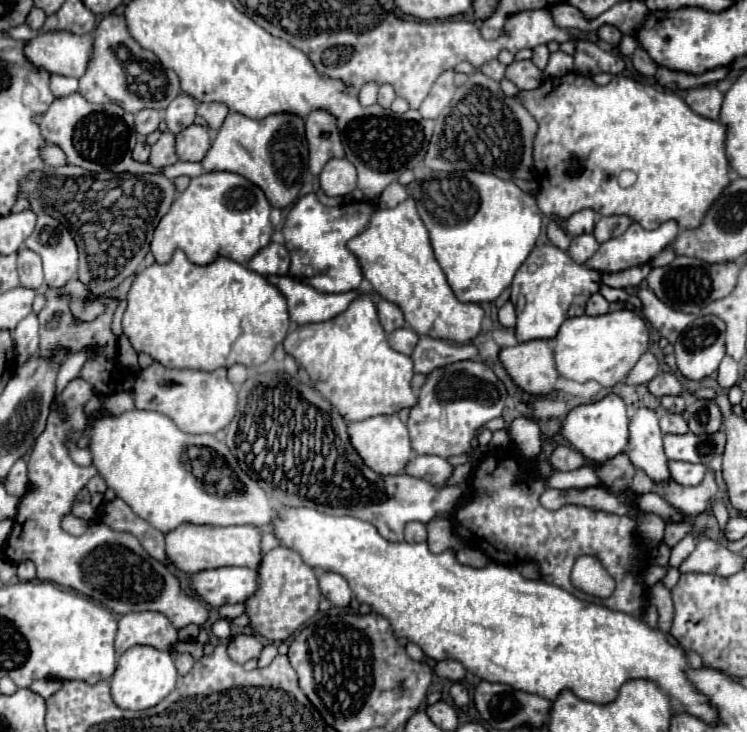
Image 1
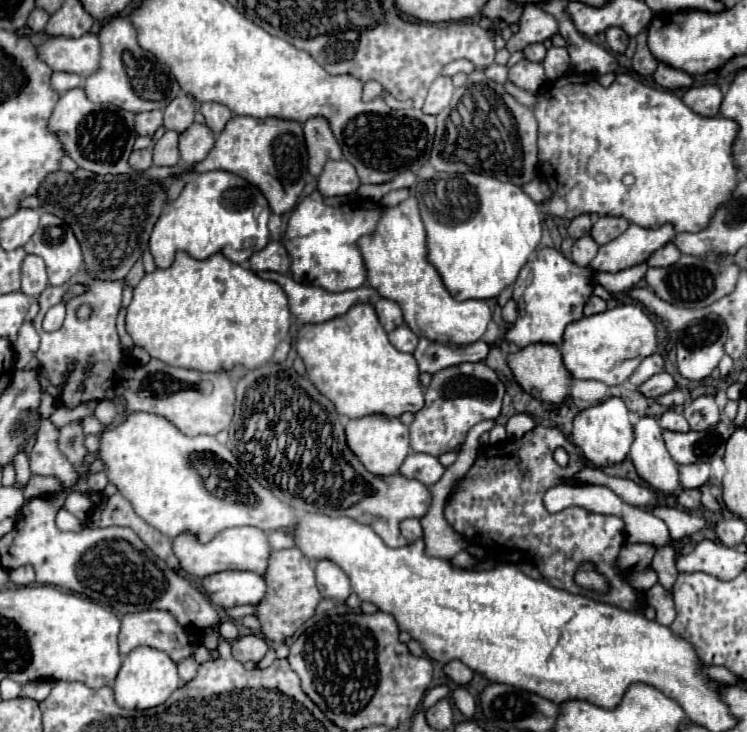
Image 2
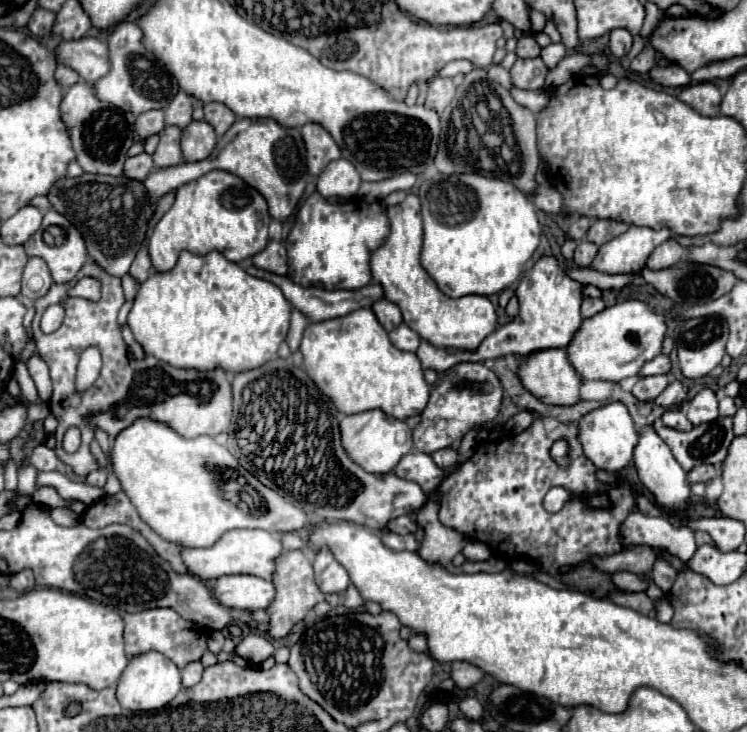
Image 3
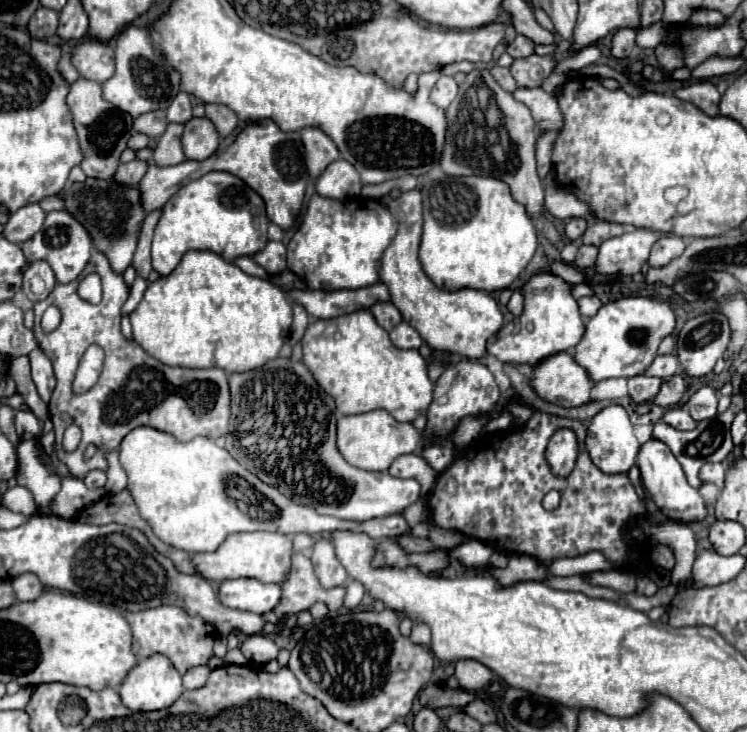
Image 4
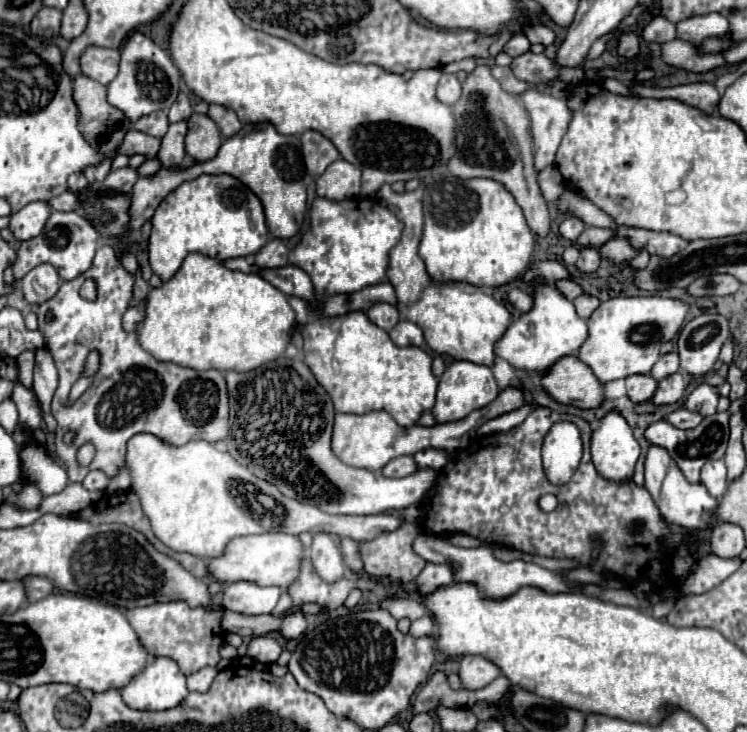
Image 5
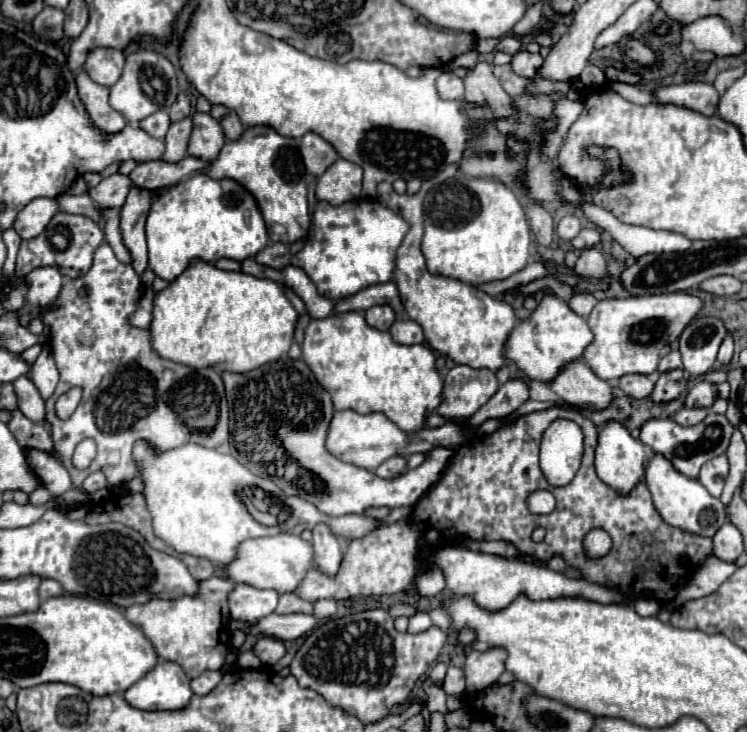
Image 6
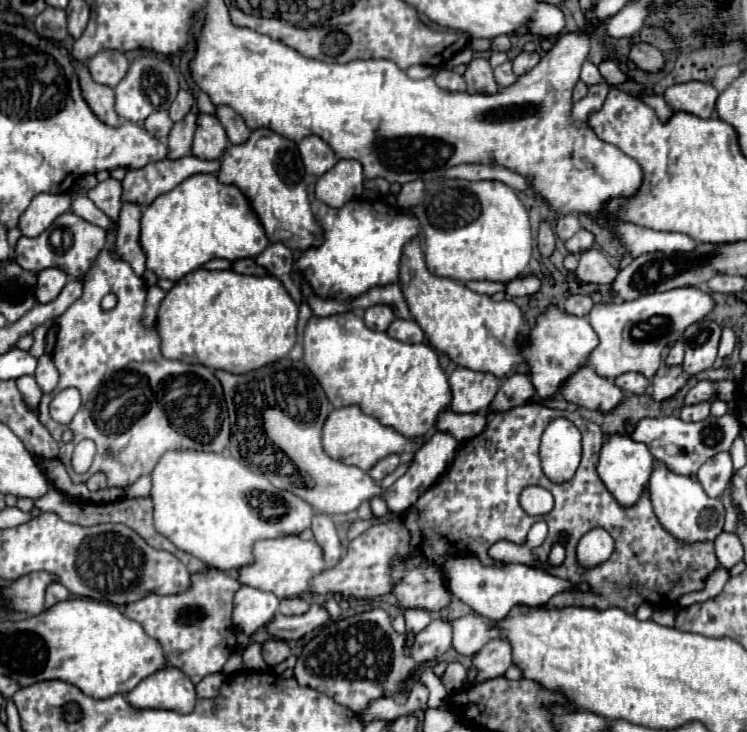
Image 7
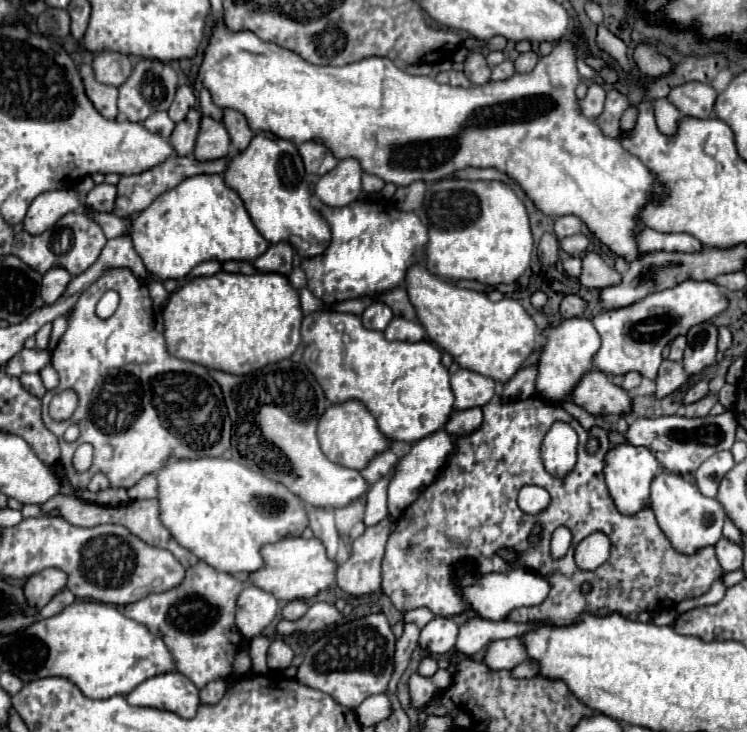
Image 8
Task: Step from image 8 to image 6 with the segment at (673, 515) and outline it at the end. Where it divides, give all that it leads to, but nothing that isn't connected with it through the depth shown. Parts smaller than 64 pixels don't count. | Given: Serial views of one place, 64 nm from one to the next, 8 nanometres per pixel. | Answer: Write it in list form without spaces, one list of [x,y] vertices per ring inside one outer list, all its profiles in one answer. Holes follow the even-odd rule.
[[[652,454],[652,458],[648,460],[644,482],[652,494],[652,502],[654,502],[656,510],[674,528],[712,538],[716,534],[716,530],[726,522],[724,504],[718,498],[710,496],[708,490],[698,480],[690,480],[684,474],[680,474],[678,470],[674,470],[672,462],[666,460],[662,454]]]

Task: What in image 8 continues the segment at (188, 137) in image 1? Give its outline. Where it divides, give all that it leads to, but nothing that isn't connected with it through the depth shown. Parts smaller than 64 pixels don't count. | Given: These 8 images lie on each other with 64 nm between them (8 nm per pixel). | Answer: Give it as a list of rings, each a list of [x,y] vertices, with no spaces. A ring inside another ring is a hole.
[[[202,116],[200,122],[200,132],[196,138],[196,148],[194,156],[198,160],[216,160],[216,158],[226,158],[230,148],[230,136],[224,128],[222,122]]]

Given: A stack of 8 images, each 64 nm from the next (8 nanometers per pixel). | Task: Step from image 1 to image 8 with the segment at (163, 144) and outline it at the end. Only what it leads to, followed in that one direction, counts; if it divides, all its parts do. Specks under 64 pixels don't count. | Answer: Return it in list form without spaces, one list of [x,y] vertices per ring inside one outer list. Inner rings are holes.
[[[190,110],[188,116],[176,124],[174,134],[170,136],[170,144],[174,146],[176,156],[188,156],[194,150],[196,144],[196,134],[200,130],[200,118],[202,114],[198,110]]]

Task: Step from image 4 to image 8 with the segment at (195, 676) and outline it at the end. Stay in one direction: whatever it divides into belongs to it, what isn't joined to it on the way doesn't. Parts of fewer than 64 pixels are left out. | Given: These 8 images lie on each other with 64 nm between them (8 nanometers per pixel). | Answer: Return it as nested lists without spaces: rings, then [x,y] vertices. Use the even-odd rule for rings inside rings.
[[[218,680],[218,682],[208,682],[202,690],[200,690],[200,700],[204,704],[216,704],[220,702],[220,698],[224,696],[226,692],[226,682],[224,680]]]

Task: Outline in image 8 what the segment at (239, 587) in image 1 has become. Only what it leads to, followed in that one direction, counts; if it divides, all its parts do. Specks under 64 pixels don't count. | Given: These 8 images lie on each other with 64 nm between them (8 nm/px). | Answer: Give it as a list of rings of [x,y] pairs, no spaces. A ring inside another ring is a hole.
[[[248,586],[238,596],[236,626],[244,638],[260,636],[260,632],[274,620],[278,612],[278,600],[256,586]]]

